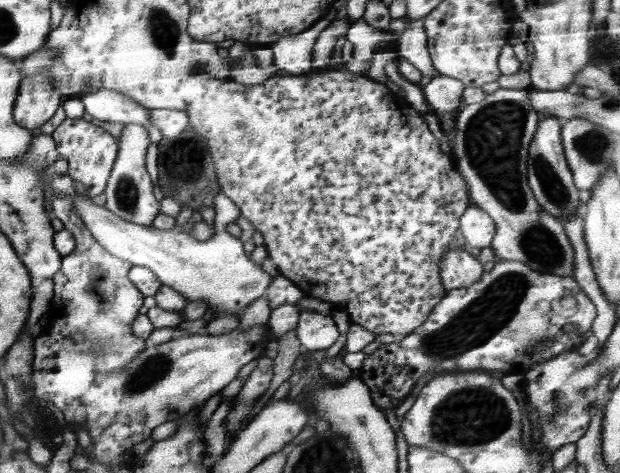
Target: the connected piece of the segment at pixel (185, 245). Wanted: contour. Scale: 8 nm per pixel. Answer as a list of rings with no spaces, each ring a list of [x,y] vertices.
[[[47,167],[43,173],[43,187],[50,183],[54,196],[60,194],[70,198],[78,215],[85,226],[93,232],[102,247],[112,255],[126,260],[133,265],[152,270],[164,285],[175,289],[180,296],[190,301],[206,301],[208,309],[214,313],[242,317],[246,308],[261,296],[264,296],[273,277],[262,271],[258,265],[246,259],[242,251],[240,238],[225,231],[215,233],[206,241],[199,241],[183,229],[156,229],[152,225],[141,226],[127,222],[121,216],[114,215],[109,208],[100,207],[86,195],[79,195],[76,190],[76,180],[72,176],[52,170]]]

